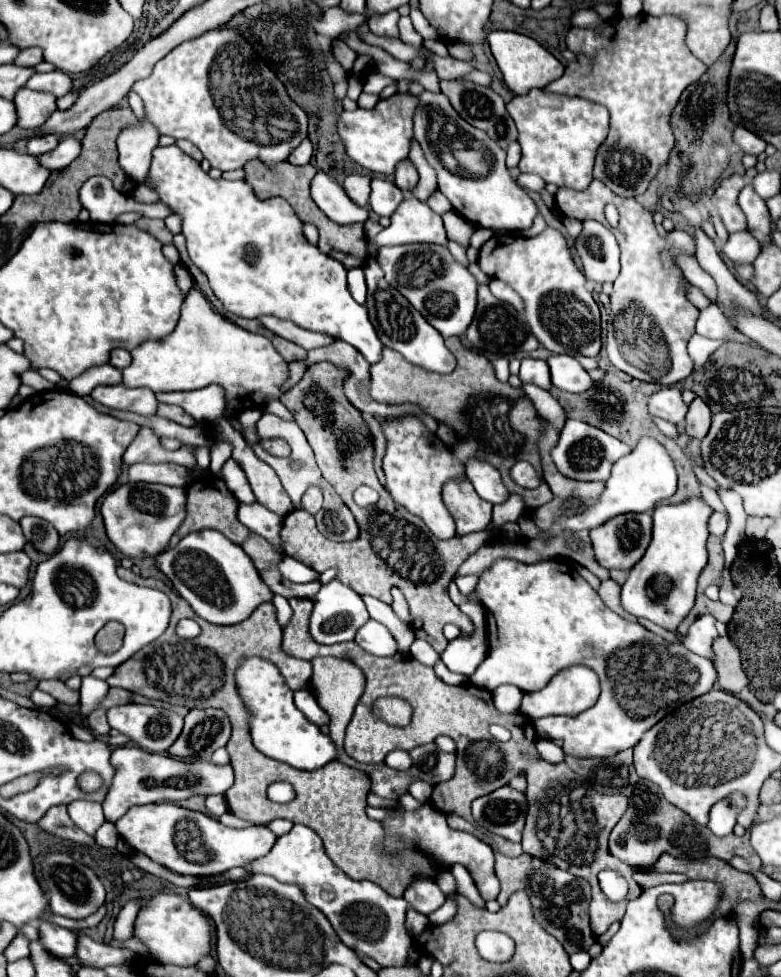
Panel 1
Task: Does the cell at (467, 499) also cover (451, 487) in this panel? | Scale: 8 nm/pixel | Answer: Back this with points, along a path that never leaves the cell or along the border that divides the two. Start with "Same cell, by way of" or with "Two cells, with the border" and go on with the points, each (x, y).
Same cell, by way of (465, 501)

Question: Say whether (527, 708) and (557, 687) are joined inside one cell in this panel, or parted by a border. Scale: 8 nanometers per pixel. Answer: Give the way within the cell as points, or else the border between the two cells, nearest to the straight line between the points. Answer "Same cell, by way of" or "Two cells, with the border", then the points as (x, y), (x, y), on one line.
Same cell, by way of (543, 703)

